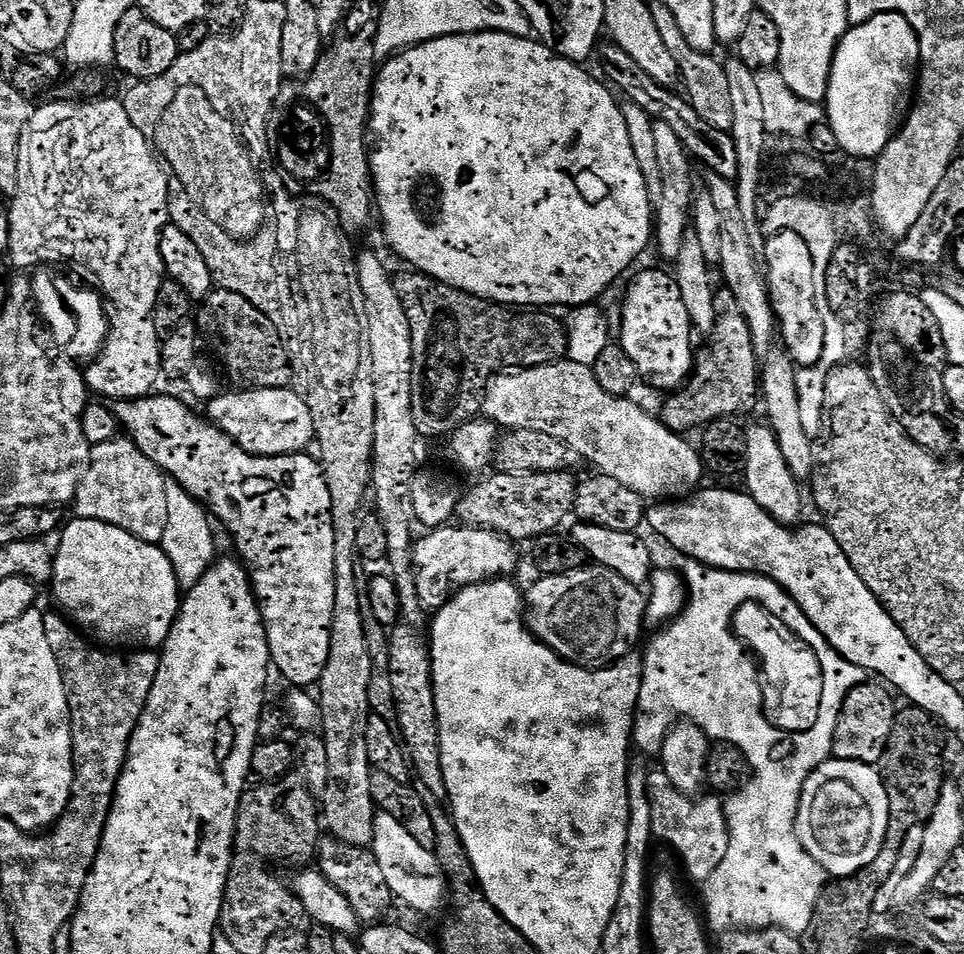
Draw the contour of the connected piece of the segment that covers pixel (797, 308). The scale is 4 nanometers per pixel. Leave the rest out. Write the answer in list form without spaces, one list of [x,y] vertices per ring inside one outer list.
[[[779,232],[777,236],[767,237],[763,259],[768,260],[768,296],[779,335],[784,335],[783,347],[787,355],[800,366],[817,364],[822,358],[826,330],[822,330],[822,318],[818,315],[818,297],[814,290],[814,258],[810,258],[810,246],[806,246],[798,234]]]

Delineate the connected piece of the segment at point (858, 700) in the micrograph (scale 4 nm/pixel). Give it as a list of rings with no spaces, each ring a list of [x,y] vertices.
[[[865,682],[852,685],[842,702],[832,739],[832,756],[837,760],[876,766],[886,750],[887,740],[897,720],[898,704],[892,701],[893,693],[883,683],[872,683],[876,684]]]

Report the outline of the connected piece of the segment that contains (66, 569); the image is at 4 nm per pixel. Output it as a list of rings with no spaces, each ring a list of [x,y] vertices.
[[[72,518],[67,524],[68,521],[59,533],[60,545],[54,548],[50,581],[50,589],[64,607],[63,615],[93,641],[116,650],[129,646],[163,646],[182,603],[182,589],[164,549],[159,544],[142,542],[142,538],[134,538],[134,534],[106,522]]]

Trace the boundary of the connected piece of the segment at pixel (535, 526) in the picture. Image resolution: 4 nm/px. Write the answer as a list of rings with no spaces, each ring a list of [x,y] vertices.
[[[496,472],[491,475],[485,475],[481,484],[474,485],[468,496],[459,497],[458,516],[464,519],[461,521],[478,528],[488,528],[491,532],[501,532],[513,542],[531,542],[538,536],[557,531],[561,527],[559,524],[573,515],[578,480],[572,472]]]

